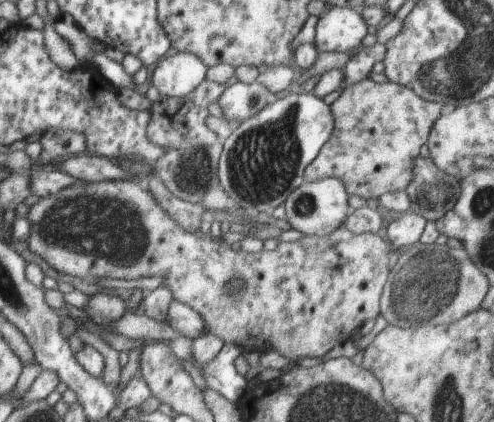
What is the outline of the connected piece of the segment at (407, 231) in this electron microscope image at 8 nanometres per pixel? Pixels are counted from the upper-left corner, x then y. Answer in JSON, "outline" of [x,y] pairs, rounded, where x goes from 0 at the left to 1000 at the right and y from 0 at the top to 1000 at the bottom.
{"outline":[[[832,495],[814,502],[808,519],[789,521],[781,543],[787,581],[796,592],[836,585],[838,576],[850,571],[862,526],[862,519]]]}

